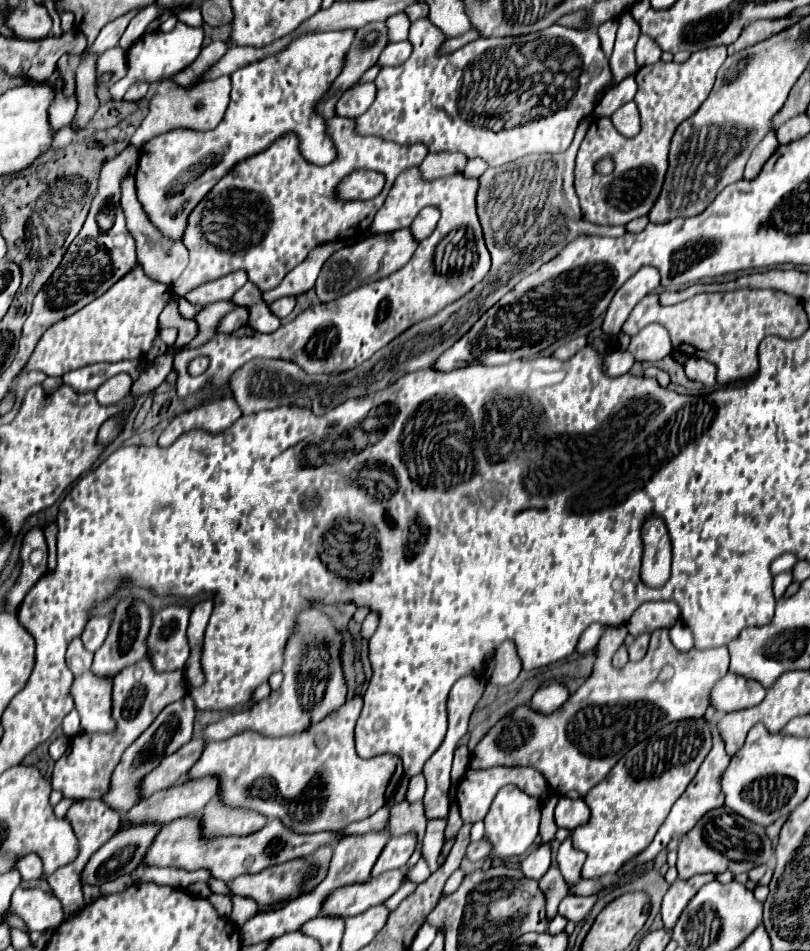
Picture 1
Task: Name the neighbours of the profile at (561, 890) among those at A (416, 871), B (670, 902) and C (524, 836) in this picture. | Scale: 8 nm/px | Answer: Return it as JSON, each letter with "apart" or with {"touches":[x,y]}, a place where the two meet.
{"A":"apart","B":"apart","C":"apart"}

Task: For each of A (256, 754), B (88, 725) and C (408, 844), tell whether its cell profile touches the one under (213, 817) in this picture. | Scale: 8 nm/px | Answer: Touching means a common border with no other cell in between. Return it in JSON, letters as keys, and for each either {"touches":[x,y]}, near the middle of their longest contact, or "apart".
{"A":{"touches":[242,806]},"B":"apart","C":"apart"}

